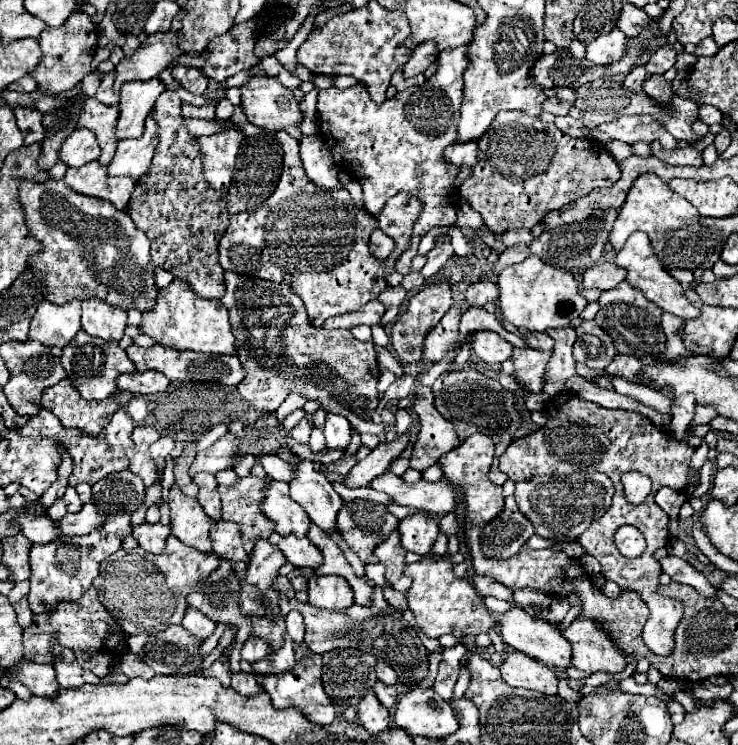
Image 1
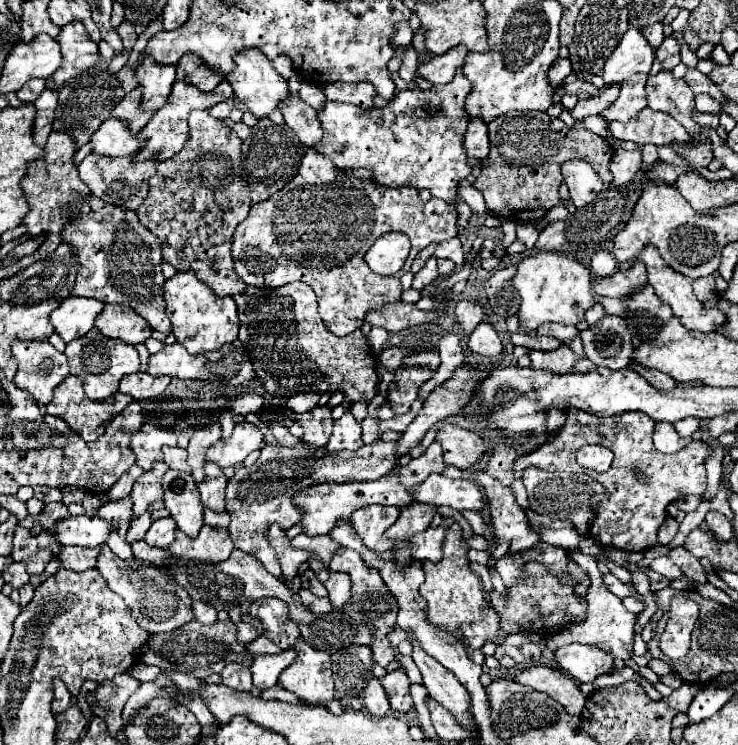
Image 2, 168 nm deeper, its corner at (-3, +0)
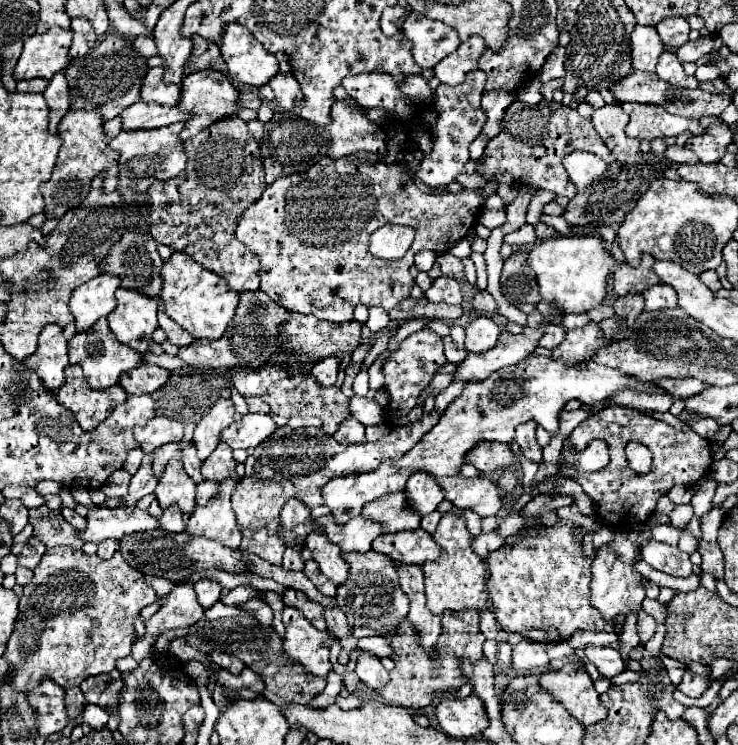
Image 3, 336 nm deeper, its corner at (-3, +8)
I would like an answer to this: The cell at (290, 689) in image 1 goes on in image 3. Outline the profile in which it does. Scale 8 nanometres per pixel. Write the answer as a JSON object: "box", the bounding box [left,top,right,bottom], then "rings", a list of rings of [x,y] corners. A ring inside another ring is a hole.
{"box":[283,606,333,678],"rings":[[[285,606],[283,610],[283,624],[285,624],[285,654],[295,658],[307,674],[325,678],[331,670],[329,662],[329,648],[333,636],[329,632],[317,630],[297,608]]]}

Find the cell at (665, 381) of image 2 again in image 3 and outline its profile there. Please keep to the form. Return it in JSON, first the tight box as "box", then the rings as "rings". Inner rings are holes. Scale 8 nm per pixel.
{"box":[659,378,707,398],"rings":[[[661,378],[659,386],[665,388],[675,398],[691,398],[691,396],[695,396],[695,394],[699,394],[699,392],[703,392],[707,388],[707,384],[703,384],[703,382],[695,380],[695,378],[681,378],[681,380]]]}

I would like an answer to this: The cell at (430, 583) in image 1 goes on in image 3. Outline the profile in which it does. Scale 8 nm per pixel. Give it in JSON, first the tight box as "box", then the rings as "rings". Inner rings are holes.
{"box":[423,512,487,614],"rings":[[[453,512],[443,514],[437,532],[433,534],[435,542],[441,546],[441,556],[435,562],[423,564],[425,572],[425,592],[427,592],[427,608],[433,614],[441,614],[445,610],[463,610],[463,608],[485,608],[487,604],[487,562],[479,558],[473,548],[473,536],[465,526],[465,518]]]}

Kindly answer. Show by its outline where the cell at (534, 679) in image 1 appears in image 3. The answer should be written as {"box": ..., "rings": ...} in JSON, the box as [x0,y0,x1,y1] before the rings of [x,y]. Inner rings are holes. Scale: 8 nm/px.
{"box":[539,664,607,728],"rings":[[[565,664],[555,672],[539,676],[541,686],[551,692],[585,728],[607,716],[591,676],[577,664]]]}

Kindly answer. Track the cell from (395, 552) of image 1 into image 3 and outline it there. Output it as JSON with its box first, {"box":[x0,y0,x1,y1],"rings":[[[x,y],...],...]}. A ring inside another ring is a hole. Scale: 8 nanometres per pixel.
{"box":[407,472,445,516],"rings":[[[415,472],[415,476],[407,480],[407,498],[413,504],[413,508],[421,516],[425,516],[437,508],[437,504],[445,498],[445,492],[443,488],[439,488],[435,478],[423,476],[423,472]]]}

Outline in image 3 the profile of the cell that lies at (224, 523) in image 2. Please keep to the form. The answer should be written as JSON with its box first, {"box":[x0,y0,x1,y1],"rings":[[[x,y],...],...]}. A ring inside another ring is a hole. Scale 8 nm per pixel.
{"box":[195,480,217,506],"rings":[[[205,480],[205,482],[197,484],[197,498],[195,498],[195,504],[197,504],[197,506],[205,506],[205,504],[213,498],[215,492],[217,492],[217,484],[215,484],[213,480]]]}

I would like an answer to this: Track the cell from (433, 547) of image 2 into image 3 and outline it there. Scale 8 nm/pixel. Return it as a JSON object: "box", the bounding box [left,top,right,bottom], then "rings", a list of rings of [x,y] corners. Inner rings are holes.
{"box":[373,528,439,564],"rings":[[[423,528],[413,532],[395,532],[395,534],[383,534],[375,538],[373,550],[387,554],[391,560],[397,560],[401,564],[425,564],[429,560],[439,558],[439,544],[433,540],[429,532]]]}

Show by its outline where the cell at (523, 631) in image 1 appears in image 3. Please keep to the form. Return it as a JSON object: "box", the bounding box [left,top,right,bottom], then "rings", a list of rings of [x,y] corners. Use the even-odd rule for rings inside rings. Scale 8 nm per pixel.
{"box":[583,646,625,678],"rings":[[[589,646],[583,650],[591,664],[595,664],[603,678],[613,678],[625,670],[621,654],[611,646]]]}

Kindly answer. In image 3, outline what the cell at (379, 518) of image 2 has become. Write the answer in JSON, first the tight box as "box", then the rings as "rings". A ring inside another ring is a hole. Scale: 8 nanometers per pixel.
{"box":[361,492,421,532],"rings":[[[395,492],[395,496],[381,496],[379,500],[365,504],[361,516],[381,522],[383,532],[417,530],[421,524],[421,516],[415,516],[415,512],[407,508],[405,492]]]}

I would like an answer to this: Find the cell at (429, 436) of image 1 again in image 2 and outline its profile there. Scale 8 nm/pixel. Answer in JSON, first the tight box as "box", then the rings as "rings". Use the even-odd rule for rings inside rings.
{"box":[435,420,491,470],"rings":[[[449,420],[443,422],[443,426],[439,428],[435,442],[439,442],[441,448],[443,448],[445,464],[457,466],[461,470],[475,466],[475,462],[487,450],[491,450],[489,440],[481,438],[477,432],[459,428],[457,424],[453,424]]]}

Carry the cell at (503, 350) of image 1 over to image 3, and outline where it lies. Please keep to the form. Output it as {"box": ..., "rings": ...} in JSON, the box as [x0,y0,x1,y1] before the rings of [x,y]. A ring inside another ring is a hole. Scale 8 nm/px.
{"box":[465,318,499,352],"rings":[[[475,318],[465,324],[465,350],[467,352],[487,352],[495,348],[499,338],[499,326],[491,318]]]}

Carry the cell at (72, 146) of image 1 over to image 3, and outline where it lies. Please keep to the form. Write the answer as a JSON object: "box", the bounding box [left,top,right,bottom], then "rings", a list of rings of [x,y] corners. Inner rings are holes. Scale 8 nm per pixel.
{"box":[123,102,191,130],"rings":[[[139,102],[131,108],[125,108],[123,118],[123,130],[151,130],[161,128],[173,122],[185,122],[191,112],[183,112],[181,108],[163,108],[155,102]]]}

